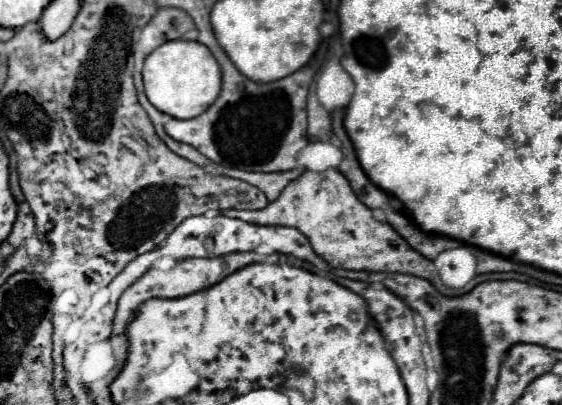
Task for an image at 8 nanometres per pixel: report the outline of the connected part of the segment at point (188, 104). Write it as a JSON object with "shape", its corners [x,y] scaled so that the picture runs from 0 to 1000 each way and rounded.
{"shape":[[[302,99],[281,114],[256,148],[253,188],[263,247],[285,277],[317,296],[338,296],[367,277],[388,242],[395,212],[391,163],[377,128],[363,109],[338,99]]]}

